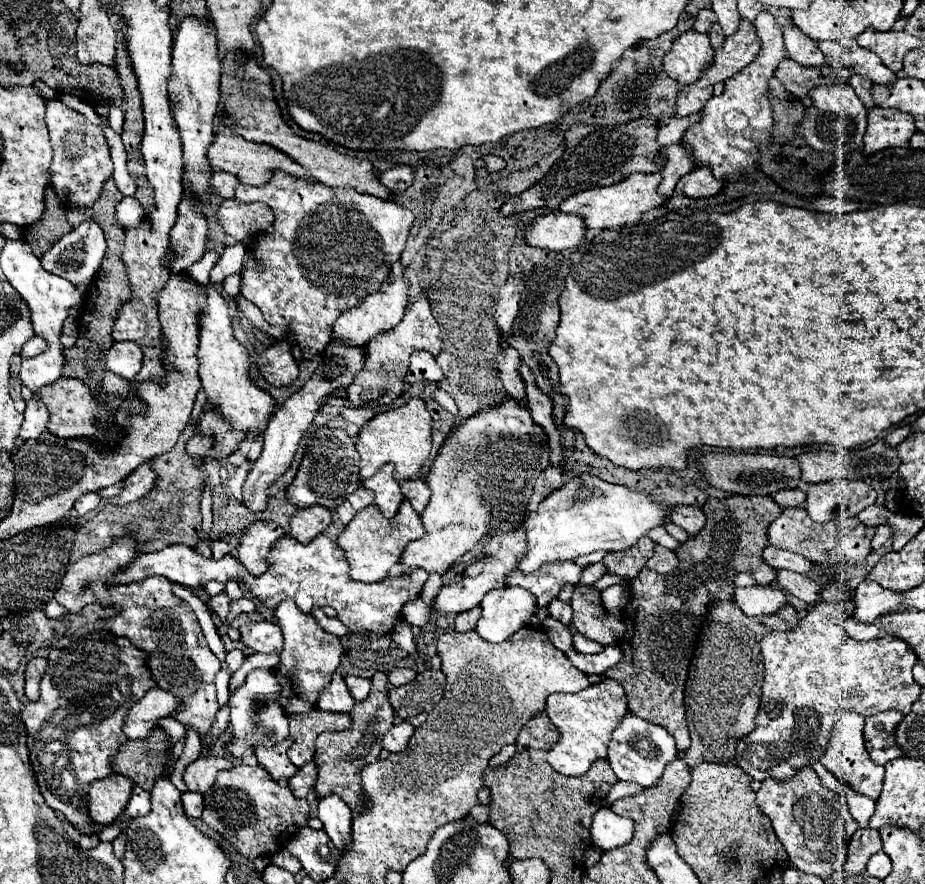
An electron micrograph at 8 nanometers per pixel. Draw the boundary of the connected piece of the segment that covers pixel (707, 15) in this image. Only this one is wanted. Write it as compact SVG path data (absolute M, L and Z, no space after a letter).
M700 10L694 28L696 28L698 32L708 32L708 28L710 28L714 22L716 22L716 14L714 14L712 10Z

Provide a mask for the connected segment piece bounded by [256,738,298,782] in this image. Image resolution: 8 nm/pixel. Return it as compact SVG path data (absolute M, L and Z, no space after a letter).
M292 738L282 740L280 744L276 744L276 748L260 748L260 752L256 752L260 766L266 768L276 782L278 780L290 780L298 772L298 768L286 756L290 744L292 744Z

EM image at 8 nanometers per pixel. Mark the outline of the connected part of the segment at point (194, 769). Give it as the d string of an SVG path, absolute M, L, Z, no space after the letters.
M208 756L208 758L198 758L194 760L186 772L184 772L184 782L188 786L188 790L192 792L200 792L204 794L216 780L218 772L220 770L230 770L234 764L232 760L228 758L214 758L214 756Z

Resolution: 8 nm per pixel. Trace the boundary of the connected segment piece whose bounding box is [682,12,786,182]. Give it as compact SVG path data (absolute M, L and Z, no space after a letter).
M760 12L754 28L762 44L758 56L746 68L724 82L724 92L720 96L712 96L704 104L700 120L694 122L682 138L682 144L690 152L694 164L710 166L714 178L722 182L732 180L732 176L744 178L758 170L760 146L772 144L772 108L768 100L768 80L774 76L778 62L786 56L786 48L782 30L772 14Z

